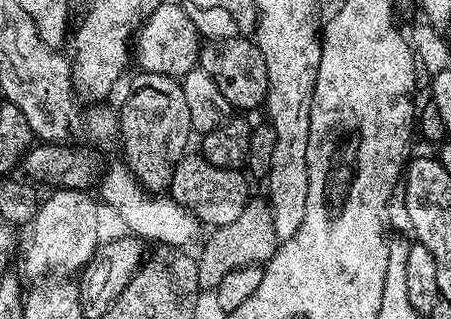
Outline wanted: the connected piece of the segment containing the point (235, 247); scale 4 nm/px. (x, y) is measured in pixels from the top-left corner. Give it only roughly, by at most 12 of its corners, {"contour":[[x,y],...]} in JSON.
{"contour":[[264,197],[204,239],[202,291],[235,268],[269,261],[279,245]]}

